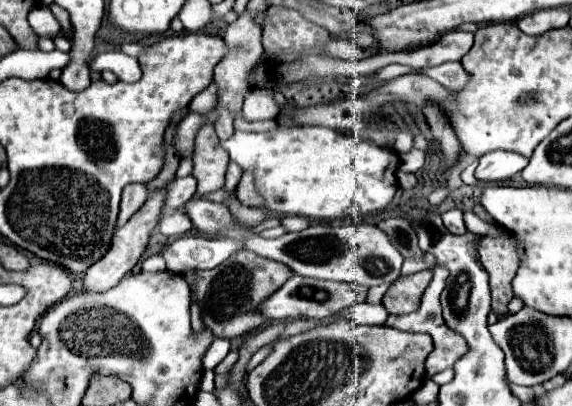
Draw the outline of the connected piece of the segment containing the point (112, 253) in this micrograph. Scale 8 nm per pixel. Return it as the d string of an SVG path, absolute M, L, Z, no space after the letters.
M167 187L151 193L149 199L145 201L145 205L139 209L139 213L135 213L123 227L117 229L109 253L101 261L97 261L93 267L87 269L87 273L83 277L83 293L103 293L103 291L115 287L137 265L137 261L141 259L141 255L143 255L143 251L145 251L147 243L149 243L151 231L157 227L157 223L159 223L159 219L163 215L165 193L167 193Z

